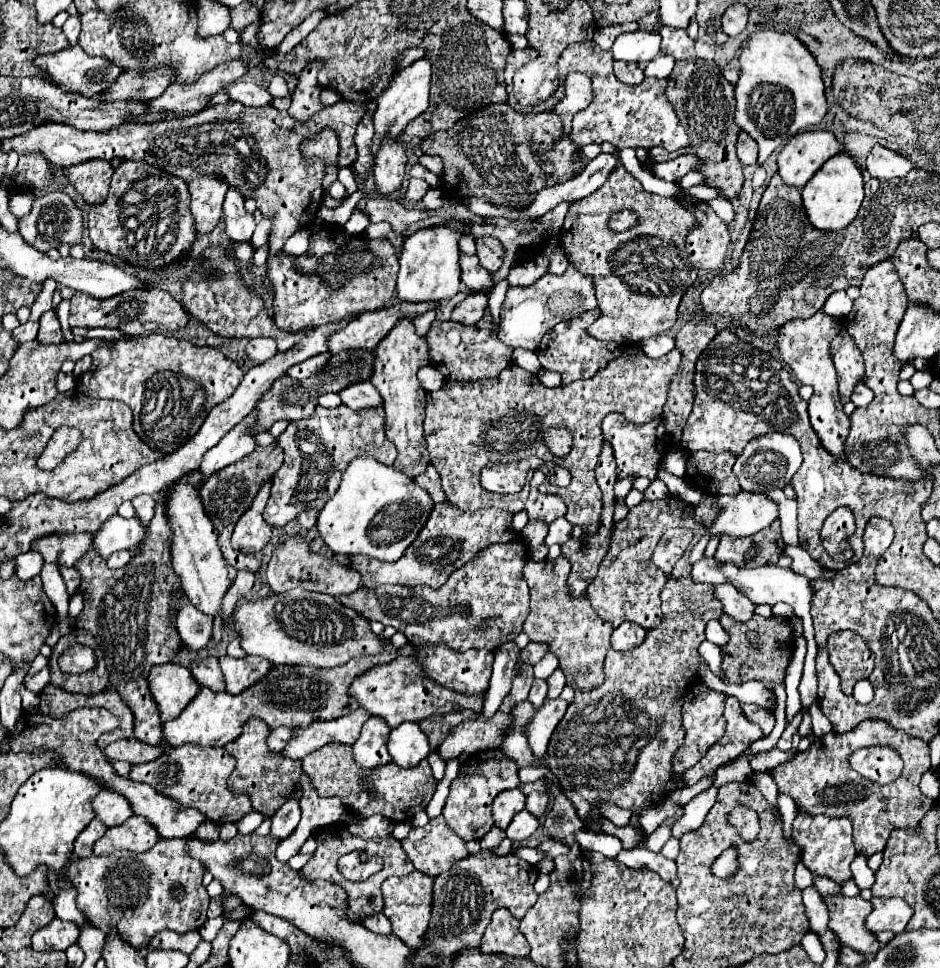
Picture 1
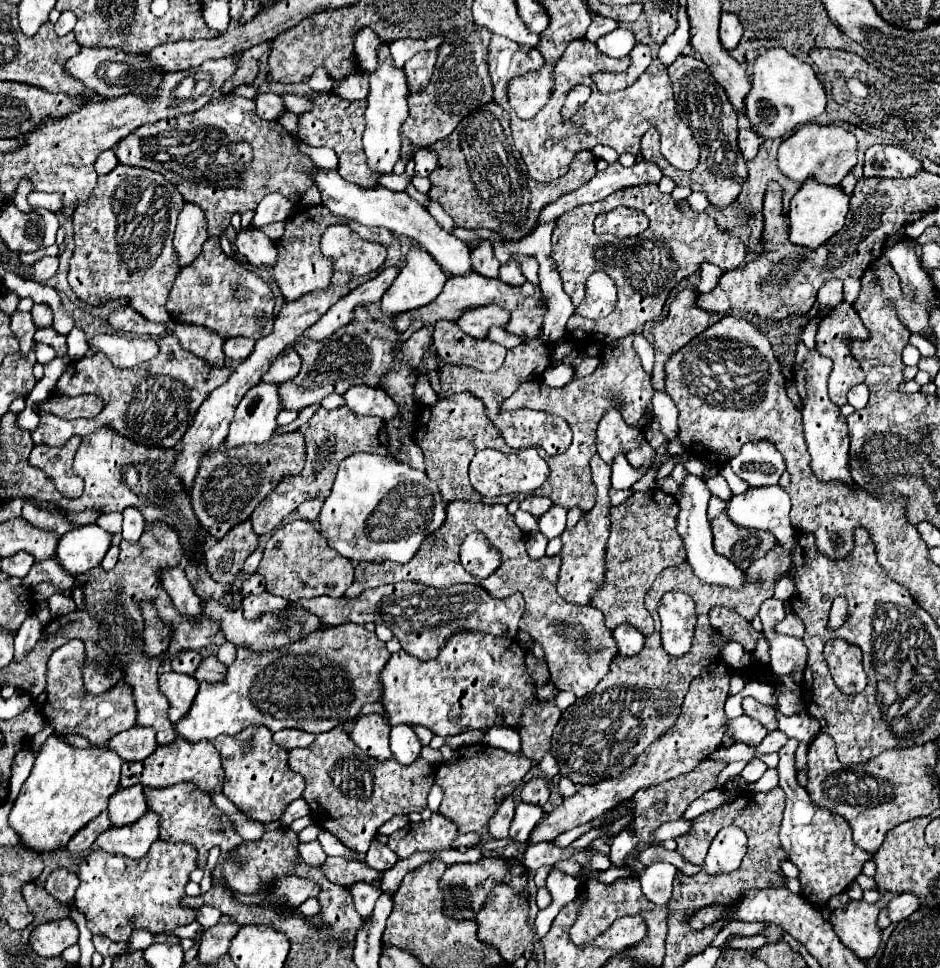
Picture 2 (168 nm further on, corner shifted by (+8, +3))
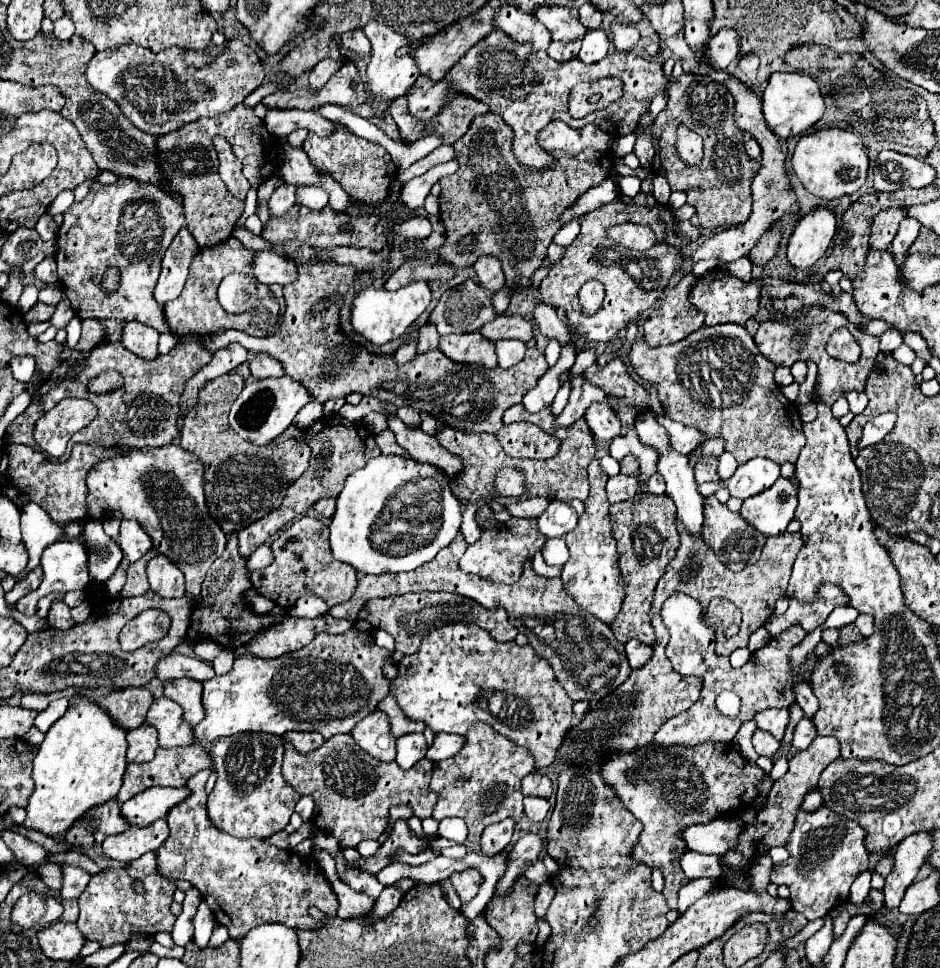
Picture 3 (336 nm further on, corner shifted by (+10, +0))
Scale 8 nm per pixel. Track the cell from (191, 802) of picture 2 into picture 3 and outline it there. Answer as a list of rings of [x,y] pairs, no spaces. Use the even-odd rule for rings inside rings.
[[[200,771],[188,779],[188,799],[174,805],[168,815],[170,837],[158,849],[158,867],[162,875],[172,879],[186,879],[198,891],[204,891],[204,899],[212,909],[218,923],[222,923],[232,939],[242,939],[246,931],[262,923],[284,923],[288,927],[314,929],[324,923],[316,923],[308,915],[308,907],[316,905],[330,917],[338,909],[336,895],[332,893],[320,867],[296,852],[276,849],[264,839],[238,839],[220,831],[206,813],[204,783],[210,771]]]

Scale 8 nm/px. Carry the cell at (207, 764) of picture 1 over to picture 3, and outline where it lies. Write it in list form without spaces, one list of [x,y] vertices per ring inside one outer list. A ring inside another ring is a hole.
[[[192,743],[192,745],[184,747],[184,749],[182,747],[176,747],[176,749],[162,749],[162,747],[158,747],[152,761],[148,761],[148,763],[132,763],[132,765],[126,767],[124,783],[122,783],[122,789],[116,795],[116,799],[120,803],[122,801],[128,801],[136,793],[140,793],[140,791],[144,791],[148,787],[154,787],[154,785],[162,785],[162,787],[184,787],[186,781],[192,775],[196,775],[198,771],[202,771],[202,769],[214,771],[214,763],[210,759],[210,753],[200,743]]]

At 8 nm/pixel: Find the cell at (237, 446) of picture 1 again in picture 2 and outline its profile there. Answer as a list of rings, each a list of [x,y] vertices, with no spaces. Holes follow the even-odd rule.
[[[258,382],[238,404],[234,420],[230,422],[230,434],[226,446],[240,444],[264,444],[276,436],[278,422],[276,416],[282,410],[282,400],[278,396],[278,384]]]

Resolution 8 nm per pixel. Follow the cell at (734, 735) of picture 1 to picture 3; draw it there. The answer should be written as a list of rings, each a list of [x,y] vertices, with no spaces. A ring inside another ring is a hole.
[[[760,729],[754,731],[752,743],[754,743],[756,753],[758,753],[758,755],[766,755],[766,757],[772,755],[772,753],[776,753],[776,749],[780,747],[780,741],[776,741],[772,735],[768,735],[768,733],[760,731]]]

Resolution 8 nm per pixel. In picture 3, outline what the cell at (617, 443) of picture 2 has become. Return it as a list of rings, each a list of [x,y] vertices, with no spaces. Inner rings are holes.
[[[594,403],[592,407],[588,407],[584,417],[586,417],[598,445],[606,445],[608,441],[612,441],[614,437],[618,437],[622,433],[620,419],[604,403]]]

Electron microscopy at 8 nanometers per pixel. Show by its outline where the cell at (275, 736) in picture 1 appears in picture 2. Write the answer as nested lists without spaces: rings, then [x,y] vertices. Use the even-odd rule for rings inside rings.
[[[280,730],[274,732],[274,742],[286,750],[294,748],[306,748],[316,740],[316,734],[308,734],[302,730]]]

